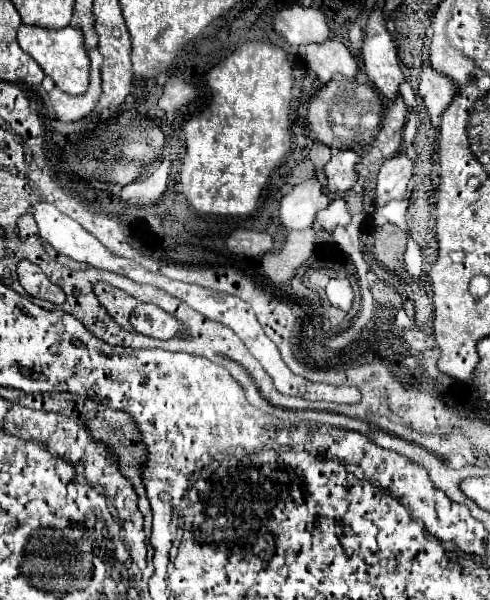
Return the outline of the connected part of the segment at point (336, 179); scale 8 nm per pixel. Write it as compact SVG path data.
M337 150L325 166L329 192L347 192L357 182L357 162L359 154L353 150Z

